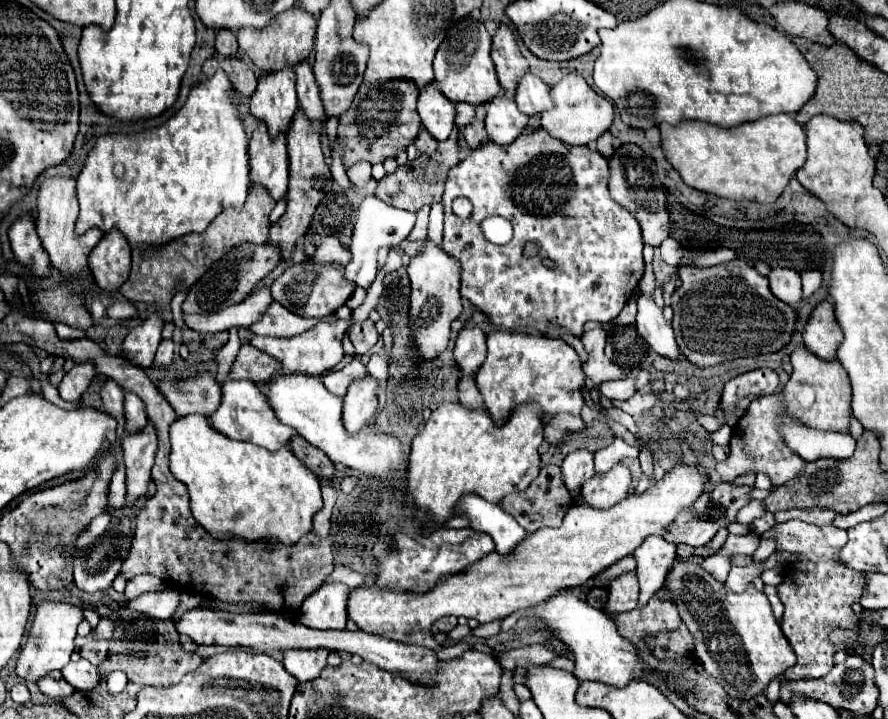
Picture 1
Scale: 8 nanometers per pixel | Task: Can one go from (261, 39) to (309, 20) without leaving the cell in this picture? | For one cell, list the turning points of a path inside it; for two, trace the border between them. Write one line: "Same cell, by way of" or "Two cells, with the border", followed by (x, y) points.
Same cell, by way of (268, 40), (288, 23)

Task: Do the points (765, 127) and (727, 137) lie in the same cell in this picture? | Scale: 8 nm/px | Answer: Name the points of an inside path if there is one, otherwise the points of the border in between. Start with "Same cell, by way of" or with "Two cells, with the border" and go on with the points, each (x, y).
Same cell, by way of (746, 130)

